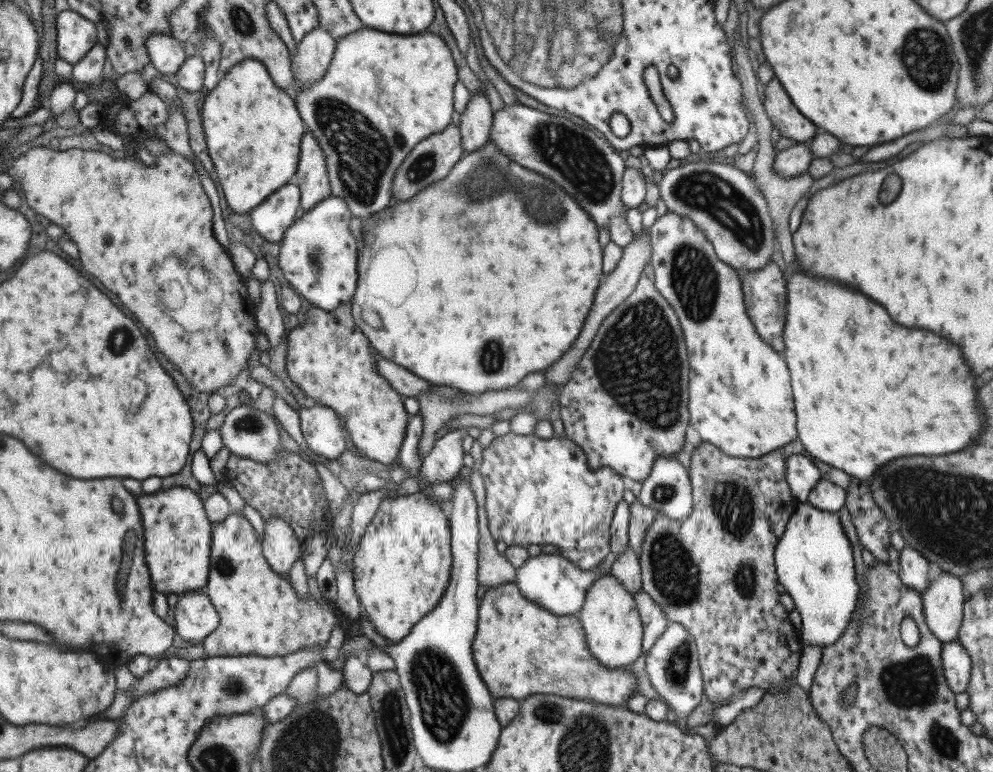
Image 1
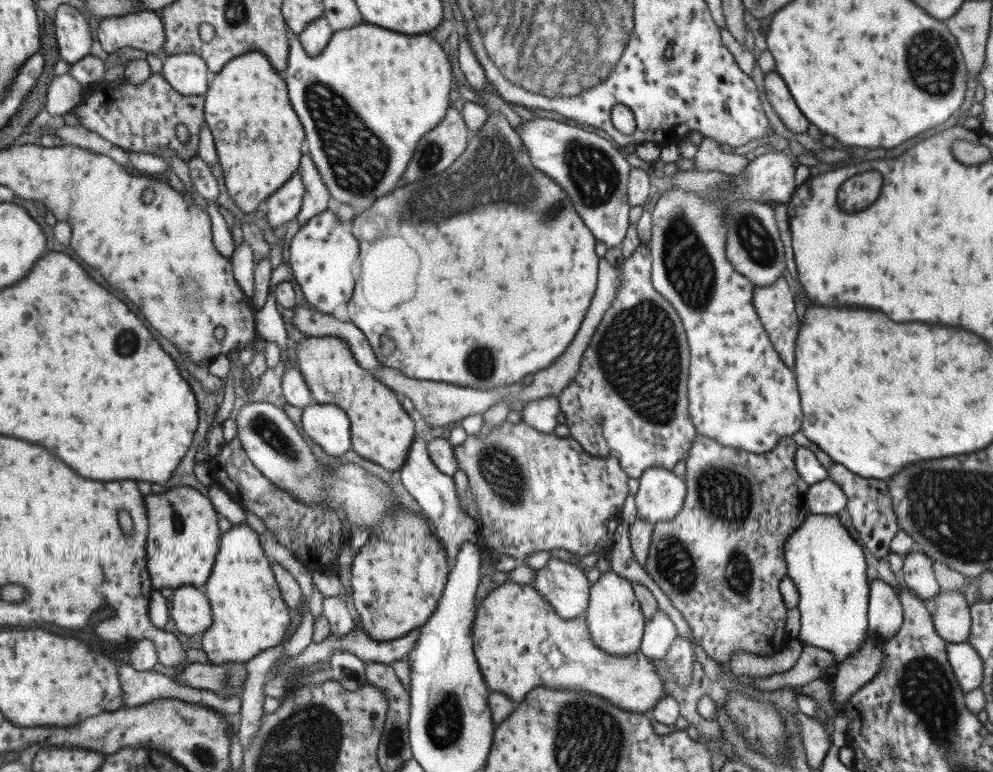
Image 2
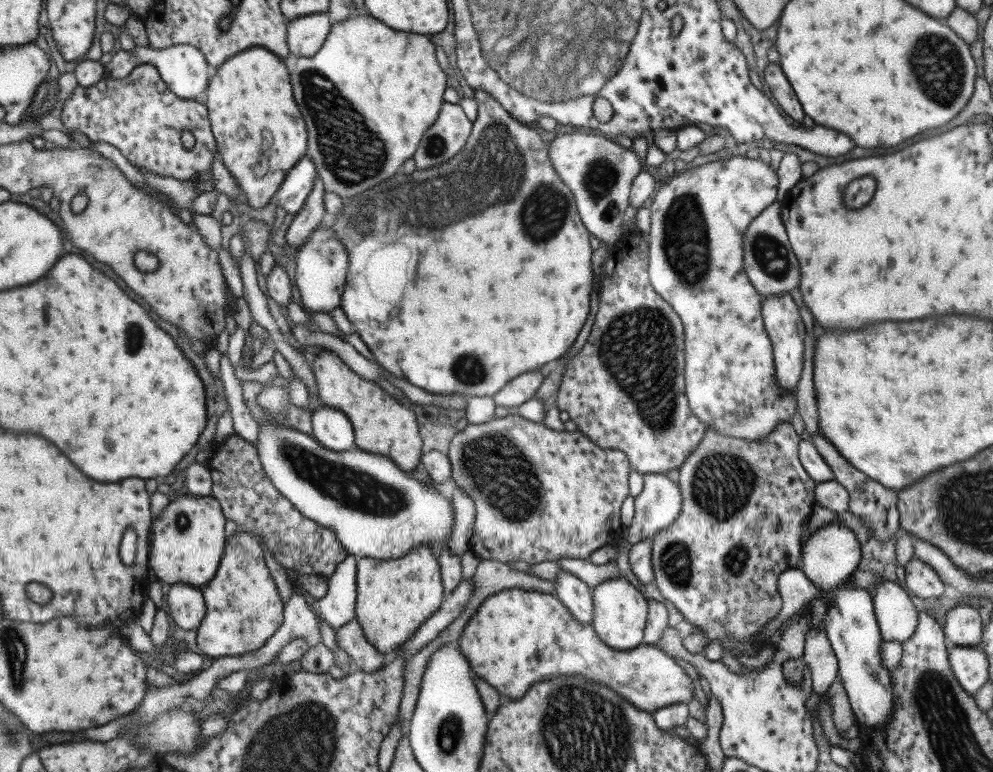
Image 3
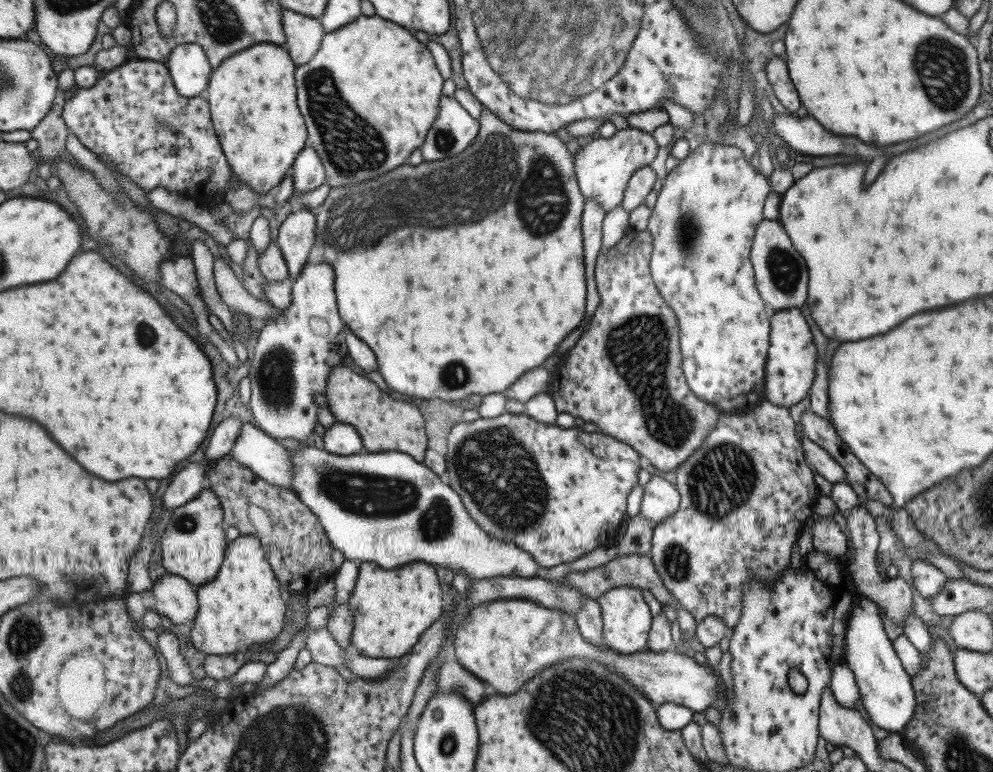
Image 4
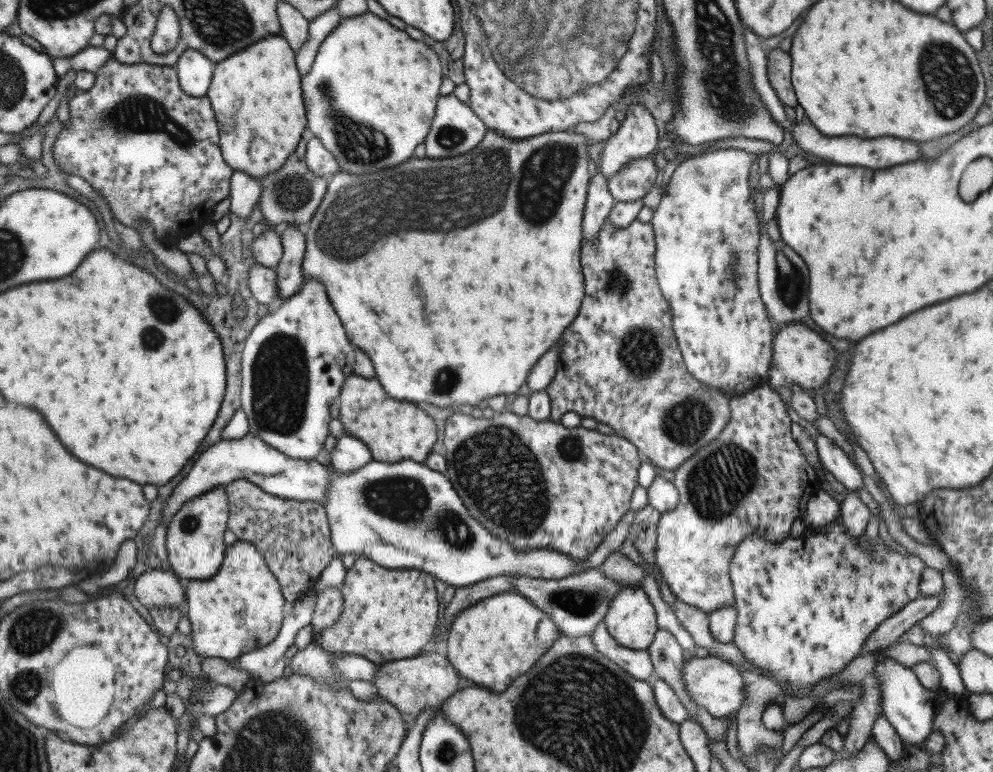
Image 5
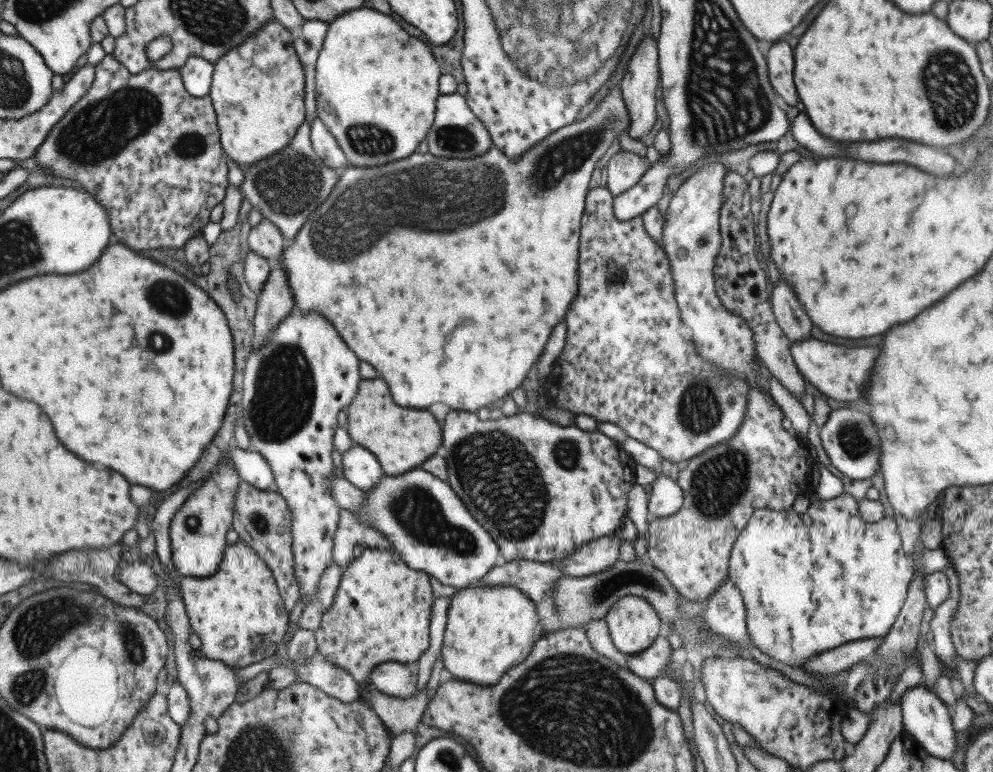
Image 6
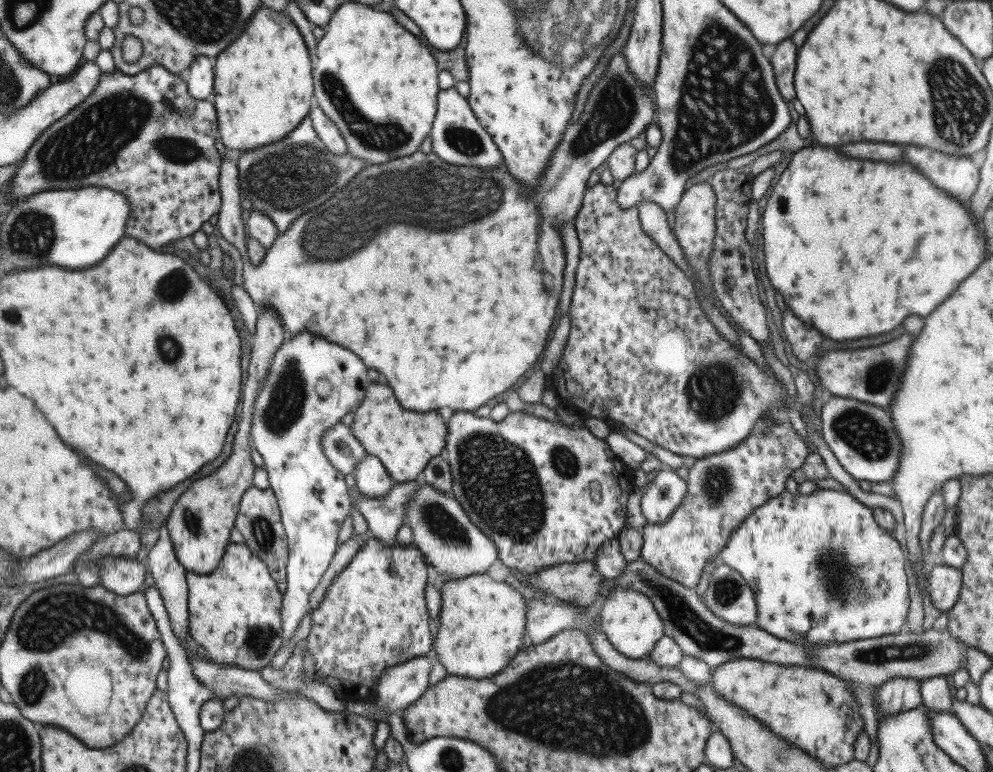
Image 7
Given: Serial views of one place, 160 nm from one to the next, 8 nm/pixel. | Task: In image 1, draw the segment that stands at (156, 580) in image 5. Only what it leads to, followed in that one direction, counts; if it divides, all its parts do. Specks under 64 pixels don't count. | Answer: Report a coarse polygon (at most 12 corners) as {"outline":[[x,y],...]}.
{"outline":[[203,590],[179,594],[175,632],[200,642],[217,626]]}

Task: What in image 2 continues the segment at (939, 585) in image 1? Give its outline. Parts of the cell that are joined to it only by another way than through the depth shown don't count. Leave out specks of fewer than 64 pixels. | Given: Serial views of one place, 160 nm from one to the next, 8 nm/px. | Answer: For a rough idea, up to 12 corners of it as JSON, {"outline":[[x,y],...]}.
{"outline":[[961,590],[939,591],[931,617],[946,643],[965,642],[970,616]]}

